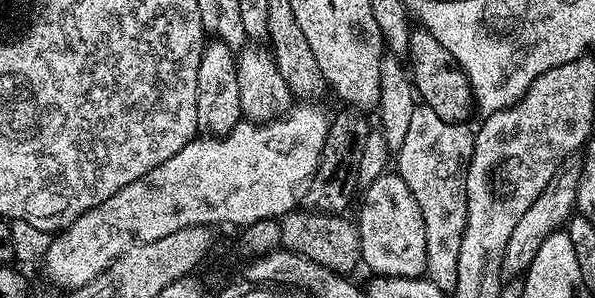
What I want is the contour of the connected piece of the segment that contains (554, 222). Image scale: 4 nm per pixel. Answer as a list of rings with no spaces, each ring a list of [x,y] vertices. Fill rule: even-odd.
[[[574,156],[566,157],[562,167],[555,172],[555,177],[549,179],[545,191],[537,195],[533,207],[521,215],[521,220],[517,222],[517,227],[513,227],[513,235],[509,235],[509,243],[505,243],[503,252],[503,262],[499,267],[499,272],[504,278],[519,279],[527,272],[529,263],[533,263],[533,255],[537,255],[537,247],[550,235],[550,233],[562,230],[567,222],[571,220],[576,212],[577,191],[579,190],[579,170]]]

